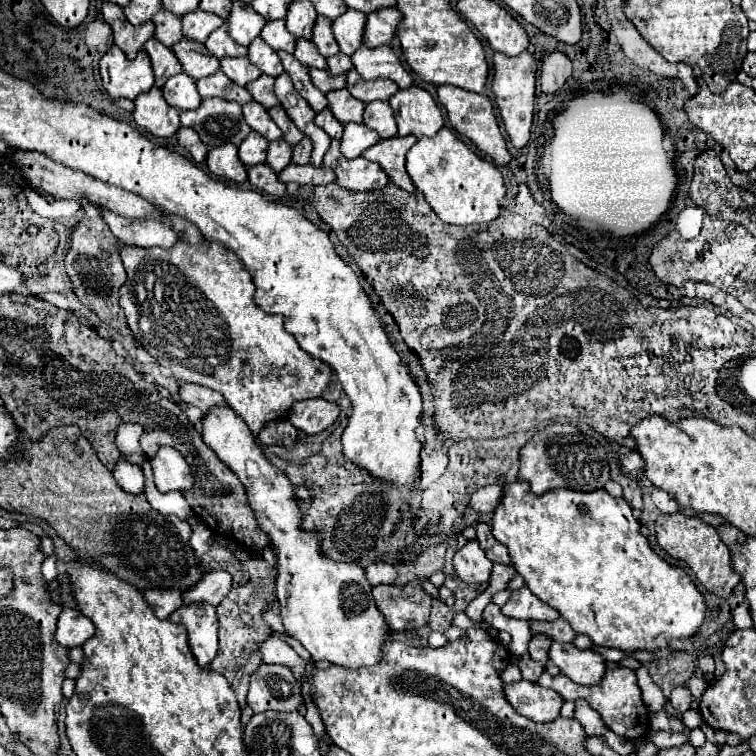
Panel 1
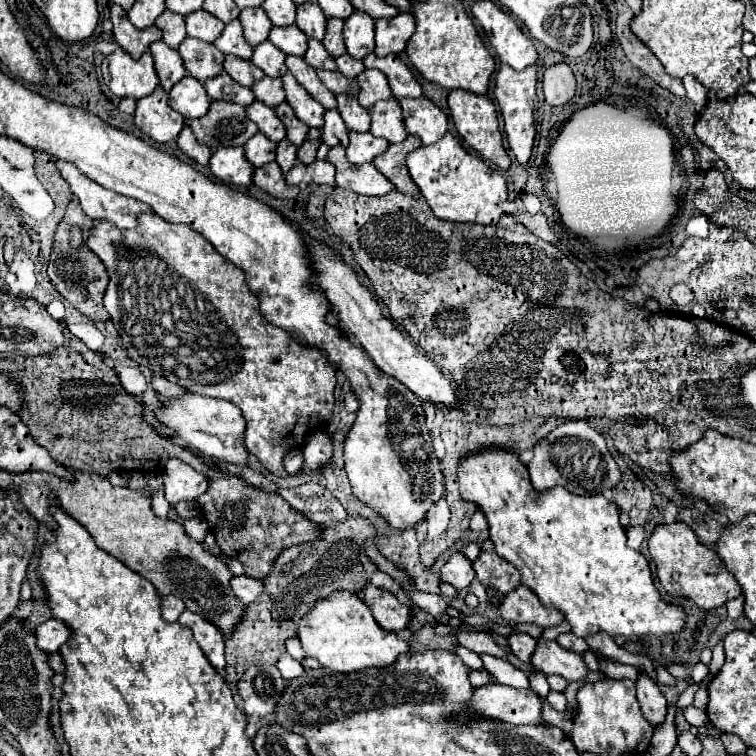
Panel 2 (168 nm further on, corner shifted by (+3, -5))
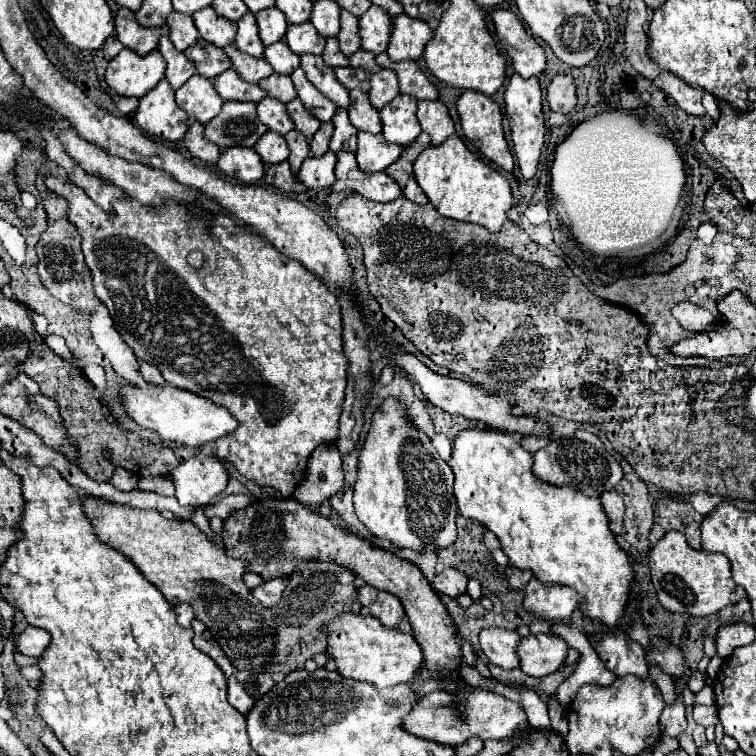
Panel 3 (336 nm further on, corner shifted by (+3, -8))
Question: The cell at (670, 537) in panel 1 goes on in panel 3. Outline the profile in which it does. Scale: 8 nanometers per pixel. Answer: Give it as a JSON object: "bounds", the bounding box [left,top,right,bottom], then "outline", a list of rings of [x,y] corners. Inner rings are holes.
{"bounds":[649,531,745,617],"outline":[[[679,531],[665,533],[665,537],[651,549],[649,565],[657,597],[669,611],[705,617],[721,611],[727,605],[735,605],[745,597],[745,589],[731,579],[729,559],[725,559],[721,553],[691,549]]]}

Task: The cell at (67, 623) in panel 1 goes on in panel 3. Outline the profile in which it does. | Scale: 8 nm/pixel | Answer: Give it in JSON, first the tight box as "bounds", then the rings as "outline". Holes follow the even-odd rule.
{"bounds":[15,627,51,657],"outline":[[[23,627],[15,635],[15,649],[27,657],[39,657],[47,649],[49,641],[51,635],[47,631],[35,627]]]}

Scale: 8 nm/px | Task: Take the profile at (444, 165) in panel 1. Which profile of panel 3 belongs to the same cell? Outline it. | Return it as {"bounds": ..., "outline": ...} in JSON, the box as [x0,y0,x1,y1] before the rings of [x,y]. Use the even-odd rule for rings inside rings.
{"bounds":[413,135,513,233],"outline":[[[451,135],[443,145],[425,149],[413,169],[417,183],[443,217],[475,223],[491,233],[501,231],[501,225],[507,221],[507,211],[513,207],[511,187],[497,169],[471,153],[459,135]]]}

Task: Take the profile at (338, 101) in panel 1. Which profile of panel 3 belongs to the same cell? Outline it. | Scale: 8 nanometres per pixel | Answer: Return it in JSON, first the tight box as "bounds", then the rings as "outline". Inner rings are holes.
{"bounds":[349,89,383,133],"outline":[[[357,89],[351,91],[349,119],[359,131],[381,133],[381,129],[383,129],[383,123],[379,119],[379,111],[375,107],[371,107],[369,95],[363,93],[363,91],[357,91]]]}

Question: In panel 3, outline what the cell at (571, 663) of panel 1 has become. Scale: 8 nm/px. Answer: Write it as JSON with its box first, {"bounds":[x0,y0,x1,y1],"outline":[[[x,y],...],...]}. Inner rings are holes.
{"bounds":[519,633,569,677],"outline":[[[547,633],[527,635],[519,641],[519,661],[521,671],[531,677],[545,677],[549,673],[555,673],[567,657],[569,645]]]}

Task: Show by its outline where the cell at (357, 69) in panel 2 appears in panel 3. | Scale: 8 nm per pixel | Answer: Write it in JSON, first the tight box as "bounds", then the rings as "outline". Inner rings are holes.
{"bounds":[349,49,381,73],"outline":[[[359,49],[357,53],[353,53],[353,55],[349,57],[349,65],[351,65],[351,67],[363,67],[367,73],[375,73],[375,71],[381,69],[381,67],[375,63],[375,55],[371,55],[371,51],[363,51],[363,49]]]}

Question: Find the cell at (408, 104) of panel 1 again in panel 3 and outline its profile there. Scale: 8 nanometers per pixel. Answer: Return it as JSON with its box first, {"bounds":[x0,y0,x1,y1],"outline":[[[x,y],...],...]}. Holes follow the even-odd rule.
{"bounds":[417,101,455,145],"outline":[[[419,101],[417,119],[421,129],[431,135],[431,145],[441,145],[455,133],[455,123],[441,101]]]}

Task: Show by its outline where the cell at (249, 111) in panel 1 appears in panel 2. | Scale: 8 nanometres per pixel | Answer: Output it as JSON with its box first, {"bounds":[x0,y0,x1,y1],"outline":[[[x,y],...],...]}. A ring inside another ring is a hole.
{"bounds":[247,100,285,142],"outline":[[[255,100],[253,104],[247,106],[247,116],[249,120],[253,120],[259,130],[273,142],[281,142],[285,138],[285,126],[281,124],[281,120],[277,118],[275,110],[261,104],[259,100]]]}

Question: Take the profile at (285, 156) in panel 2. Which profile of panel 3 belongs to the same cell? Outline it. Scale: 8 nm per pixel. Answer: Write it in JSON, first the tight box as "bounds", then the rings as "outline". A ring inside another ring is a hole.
{"bounds":[285,129,309,175],"outline":[[[295,129],[289,131],[285,139],[287,139],[289,151],[291,151],[291,155],[289,155],[287,161],[291,163],[291,171],[297,175],[301,163],[309,157],[309,143],[307,143],[307,137],[299,135],[299,131],[295,131]]]}

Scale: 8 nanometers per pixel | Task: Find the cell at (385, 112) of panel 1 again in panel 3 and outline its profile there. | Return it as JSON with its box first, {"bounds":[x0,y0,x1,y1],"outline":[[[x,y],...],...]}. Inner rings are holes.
{"bounds":[381,95,421,147],"outline":[[[399,95],[381,109],[383,137],[389,143],[407,147],[421,133],[419,121],[415,117],[415,107],[417,99],[411,99],[409,95]]]}

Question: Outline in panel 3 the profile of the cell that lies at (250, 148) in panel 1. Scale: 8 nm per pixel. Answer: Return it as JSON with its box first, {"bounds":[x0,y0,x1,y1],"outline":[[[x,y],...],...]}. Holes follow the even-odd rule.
{"bounds":[255,131,289,165],"outline":[[[267,131],[255,145],[255,151],[261,155],[261,159],[265,161],[265,165],[275,165],[287,159],[289,151],[287,151],[287,143],[285,137],[275,135],[273,131]]]}

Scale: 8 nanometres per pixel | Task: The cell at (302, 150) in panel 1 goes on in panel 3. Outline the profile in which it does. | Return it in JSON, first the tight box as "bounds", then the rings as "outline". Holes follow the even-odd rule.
{"bounds":[309,121,333,157],"outline":[[[329,121],[329,123],[321,123],[319,131],[313,135],[313,139],[311,139],[311,143],[309,143],[309,145],[311,145],[311,153],[313,153],[315,157],[323,155],[323,153],[329,149],[331,131],[333,131],[333,127],[331,127],[331,121]]]}

